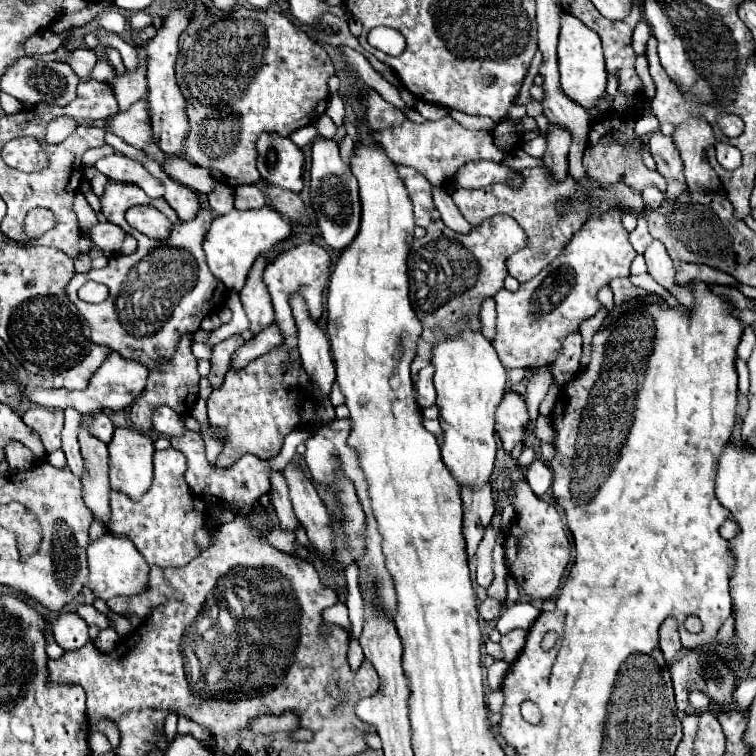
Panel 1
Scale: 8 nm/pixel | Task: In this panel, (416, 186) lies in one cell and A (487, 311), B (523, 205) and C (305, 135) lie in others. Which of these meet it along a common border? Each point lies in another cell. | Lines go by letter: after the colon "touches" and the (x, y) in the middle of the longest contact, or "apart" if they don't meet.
A: apart
B: apart
C: apart

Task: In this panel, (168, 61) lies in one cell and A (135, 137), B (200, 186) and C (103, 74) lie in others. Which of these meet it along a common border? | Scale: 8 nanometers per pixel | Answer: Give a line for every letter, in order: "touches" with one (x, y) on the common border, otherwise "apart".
A: touches (150, 117)
B: touches (174, 156)
C: apart

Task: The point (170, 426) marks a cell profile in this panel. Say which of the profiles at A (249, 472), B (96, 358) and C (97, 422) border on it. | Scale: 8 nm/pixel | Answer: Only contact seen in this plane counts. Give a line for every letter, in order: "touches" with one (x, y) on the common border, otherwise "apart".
A: touches (178, 436)
B: apart
C: apart

